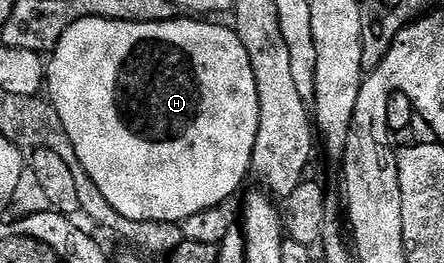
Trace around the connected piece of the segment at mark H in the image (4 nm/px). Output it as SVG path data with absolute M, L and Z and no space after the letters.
M99 17L75 21L75 25L61 34L57 48L47 59L47 98L59 113L59 121L63 121L67 137L71 137L71 145L75 145L75 157L79 157L83 169L87 169L87 177L95 181L99 193L107 197L107 205L131 221L180 225L191 213L203 213L203 209L228 204L253 166L255 133L259 133L259 89L255 85L255 73L251 73L251 57L232 26L200 23L197 17L185 18L189 19L178 17L162 23L128 23Z

